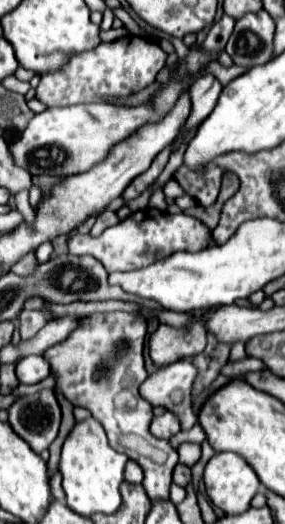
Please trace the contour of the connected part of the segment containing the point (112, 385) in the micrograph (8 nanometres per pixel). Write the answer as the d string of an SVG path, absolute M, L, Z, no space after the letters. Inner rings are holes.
M106 312L84 318L84 324L74 330L64 342L50 346L44 352L56 372L56 390L60 390L74 406L88 408L104 426L110 446L136 460L144 470L144 488L150 498L166 498L172 482L172 470L178 464L178 452L168 440L152 436L150 422L154 418L152 404L140 396L140 384L146 380L144 370L144 338L146 320L128 312ZM122 436L132 436L134 444L124 446Z

